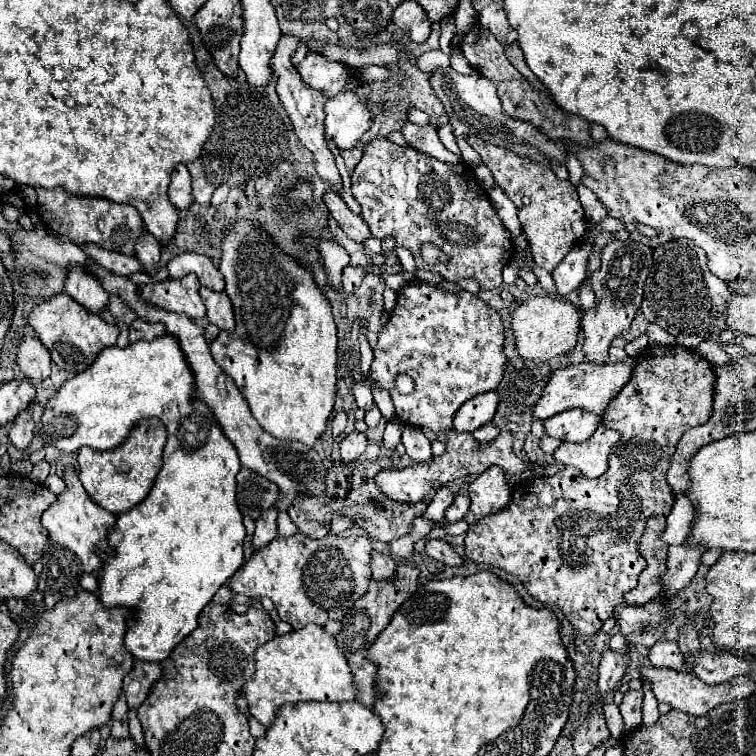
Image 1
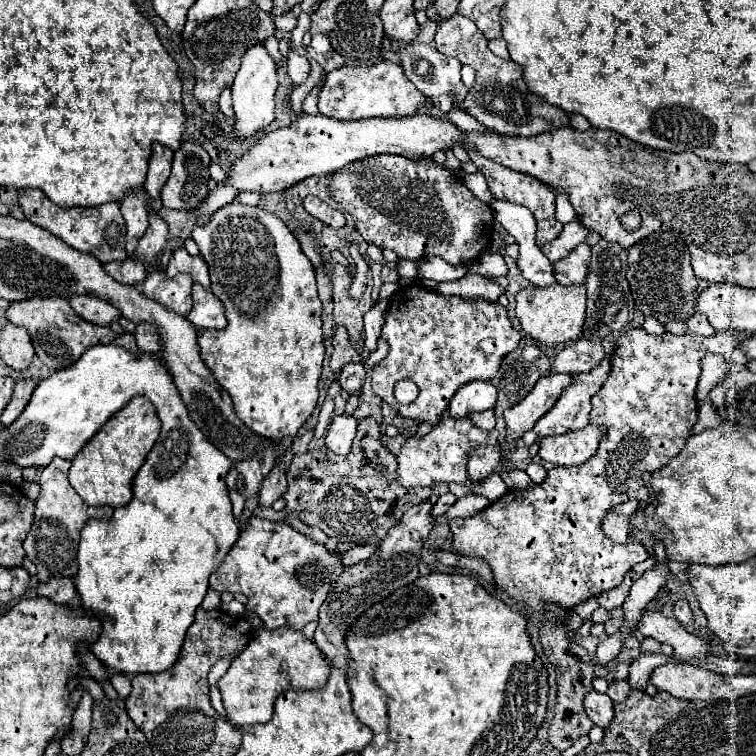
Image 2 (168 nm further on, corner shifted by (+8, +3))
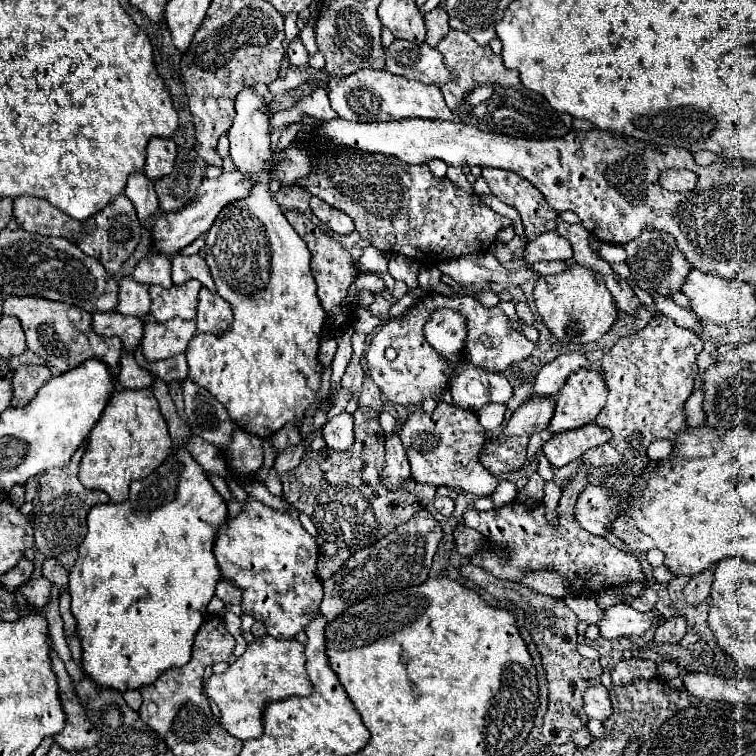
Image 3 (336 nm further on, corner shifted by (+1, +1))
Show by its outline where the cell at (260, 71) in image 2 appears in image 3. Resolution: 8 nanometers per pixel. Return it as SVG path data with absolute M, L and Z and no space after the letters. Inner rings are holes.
M246 87L238 95L234 125L228 131L230 159L234 167L254 185L246 199L238 199L222 209L222 213L216 217L214 225L208 231L204 247L206 263L216 283L216 293L232 305L234 321L222 335L198 333L186 349L188 379L208 389L226 407L230 419L240 429L264 439L282 429L286 423L302 425L304 411L314 405L320 377L324 371L316 357L326 315L316 295L316 281L310 271L310 251L302 237L292 229L282 209L268 191L272 171L268 133L270 117L270 109L252 91L252 87Z

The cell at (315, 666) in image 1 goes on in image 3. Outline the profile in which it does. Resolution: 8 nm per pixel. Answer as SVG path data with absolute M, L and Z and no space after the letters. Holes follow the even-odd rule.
M270 635L254 639L246 651L224 673L214 673L204 687L220 709L222 727L236 739L256 739L262 735L262 709L266 701L278 701L288 697L302 697L312 691L306 675L304 645L296 639L274 639Z

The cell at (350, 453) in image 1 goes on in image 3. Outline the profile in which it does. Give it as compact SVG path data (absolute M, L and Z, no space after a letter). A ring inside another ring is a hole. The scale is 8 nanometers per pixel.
M340 413L332 417L324 427L322 427L322 439L330 449L336 451L346 451L352 441L354 441L354 429L352 429L352 415L350 413Z

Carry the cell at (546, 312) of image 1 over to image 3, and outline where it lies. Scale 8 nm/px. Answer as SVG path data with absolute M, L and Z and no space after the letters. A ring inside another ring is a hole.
M574 265L572 269L566 269L558 275L540 277L534 287L534 299L544 325L552 331L556 339L566 343L584 345L590 341L598 341L618 319L614 297L606 289L602 277L582 265Z

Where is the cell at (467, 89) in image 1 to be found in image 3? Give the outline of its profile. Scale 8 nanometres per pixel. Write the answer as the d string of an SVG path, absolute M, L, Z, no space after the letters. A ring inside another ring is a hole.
M394 39L392 45L384 47L384 51L386 51L386 71L394 75L436 85L442 85L452 79L450 71L444 65L442 53L426 43L414 45L404 39Z

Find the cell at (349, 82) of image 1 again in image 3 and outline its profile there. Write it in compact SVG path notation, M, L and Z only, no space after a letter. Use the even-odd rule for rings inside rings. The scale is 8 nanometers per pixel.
M296 37L294 41L290 41L290 45L288 45L288 59L290 59L290 65L308 67L308 51L302 45L300 37Z

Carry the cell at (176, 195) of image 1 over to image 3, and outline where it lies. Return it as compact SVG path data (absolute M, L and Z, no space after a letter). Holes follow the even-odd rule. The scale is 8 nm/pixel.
M152 137L148 141L146 147L146 165L144 165L144 173L148 175L148 179L160 179L164 175L168 175L174 167L174 159L176 159L176 143L170 137Z

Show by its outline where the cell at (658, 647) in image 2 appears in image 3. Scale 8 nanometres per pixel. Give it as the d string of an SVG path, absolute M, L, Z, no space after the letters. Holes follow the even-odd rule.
M676 615L672 619L666 619L664 625L658 625L654 629L654 641L656 643L678 643L686 633L686 617Z

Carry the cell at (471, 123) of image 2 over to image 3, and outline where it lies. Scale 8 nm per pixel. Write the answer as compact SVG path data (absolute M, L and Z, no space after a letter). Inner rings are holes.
M362 69L348 77L330 77L330 103L332 109L342 117L358 123L374 121L398 121L398 119L434 119L434 121L454 121L452 111L444 103L438 85L426 85L414 79L404 79L388 71Z

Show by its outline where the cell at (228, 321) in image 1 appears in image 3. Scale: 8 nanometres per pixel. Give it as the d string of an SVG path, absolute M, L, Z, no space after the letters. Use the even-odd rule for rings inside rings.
M206 287L200 289L198 309L196 311L198 311L196 325L198 325L200 333L220 335L232 323L232 309L230 309L230 305L218 293L210 293Z

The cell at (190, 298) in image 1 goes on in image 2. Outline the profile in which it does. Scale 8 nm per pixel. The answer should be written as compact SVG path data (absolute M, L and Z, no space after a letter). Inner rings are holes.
M153 271L147 275L143 283L135 287L145 293L149 299L161 303L163 307L187 317L191 311L191 275L179 273L175 277L167 277L163 271Z

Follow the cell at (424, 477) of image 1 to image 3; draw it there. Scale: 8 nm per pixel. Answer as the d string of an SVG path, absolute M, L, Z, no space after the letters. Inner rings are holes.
M440 401L432 413L424 413L422 409L410 413L398 435L408 453L414 481L436 487L450 485L478 497L492 495L496 489L498 479L492 477L478 461L478 453L486 441L486 429L482 429L474 411Z

